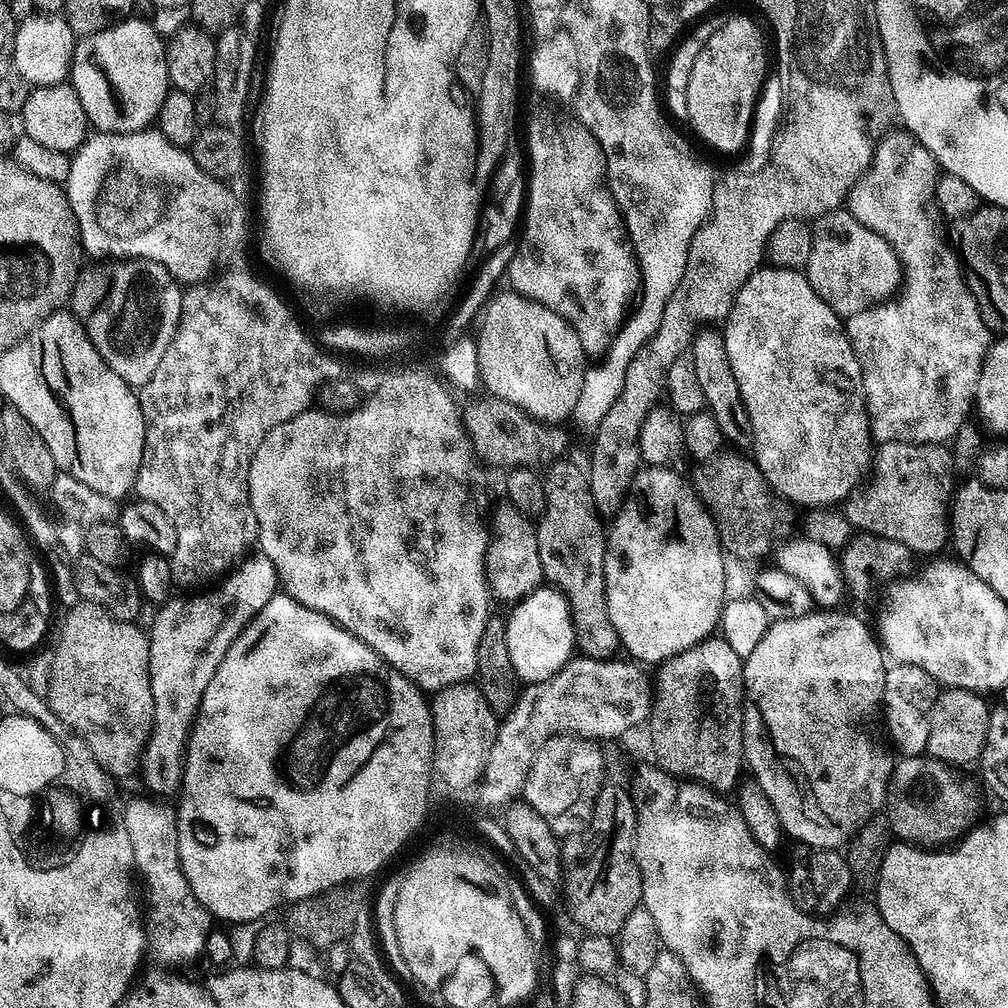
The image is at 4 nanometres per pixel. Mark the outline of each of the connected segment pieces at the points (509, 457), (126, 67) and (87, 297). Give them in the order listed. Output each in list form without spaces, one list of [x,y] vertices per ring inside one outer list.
[[[487,398],[463,409],[464,426],[476,448],[476,455],[485,465],[501,464],[501,469],[547,466],[563,457],[568,448],[568,436],[563,427],[532,419],[516,404]]]
[[[129,18],[101,32],[81,36],[76,41],[70,83],[78,94],[78,102],[82,102],[82,110],[86,110],[89,125],[96,132],[143,132],[155,121],[162,102],[168,96],[166,40],[156,33],[154,25],[147,23],[150,22],[144,18]]]
[[[125,260],[123,262],[104,262],[101,268],[81,271],[70,297],[70,311],[76,321],[86,330],[90,342],[94,342],[94,350],[102,354],[106,366],[122,378],[134,390],[139,390],[154,374],[158,362],[162,362],[162,354],[166,354],[166,346],[176,333],[176,327],[182,314],[181,285],[172,279],[171,274],[161,264],[149,260]]]

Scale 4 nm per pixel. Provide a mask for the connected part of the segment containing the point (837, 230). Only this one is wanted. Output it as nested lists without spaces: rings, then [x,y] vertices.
[[[847,210],[827,212],[811,221],[814,247],[806,275],[810,286],[841,318],[891,300],[901,291],[902,269],[890,242],[862,226]]]

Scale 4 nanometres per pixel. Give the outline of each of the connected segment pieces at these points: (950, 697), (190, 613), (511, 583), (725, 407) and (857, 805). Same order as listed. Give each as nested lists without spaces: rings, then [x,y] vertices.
[[[944,688],[939,693],[928,713],[926,721],[929,724],[929,740],[927,755],[933,760],[940,760],[943,764],[957,766],[956,764],[975,765],[980,759],[986,730],[988,729],[988,714],[990,704],[978,692],[971,692],[965,688]]]
[[[253,551],[245,555],[216,586],[213,592],[204,592],[189,600],[169,598],[155,609],[156,617],[148,632],[152,726],[140,753],[138,777],[144,783],[145,790],[153,792],[156,798],[177,795],[184,775],[188,734],[196,721],[202,694],[206,694],[206,686],[210,686],[210,678],[214,678],[214,670],[218,670],[222,658],[226,658],[226,650],[230,650],[234,638],[238,638],[240,631],[256,617],[258,610],[262,610],[262,606],[277,595],[274,562],[270,562],[264,552]]]
[[[507,502],[501,504],[501,508],[497,512],[495,509],[490,520],[490,539],[484,569],[486,570],[491,595],[495,599],[497,596],[500,600],[515,602],[529,596],[535,588],[541,587],[544,580],[544,571],[542,570],[542,558],[538,558],[538,534],[536,533],[535,523],[529,517],[521,514],[513,504]]]
[[[720,330],[697,331],[692,340],[690,355],[694,362],[694,370],[698,377],[698,386],[702,386],[704,407],[718,422],[718,430],[725,441],[736,448],[751,449],[752,427],[746,414],[746,406],[742,402],[742,390],[738,390],[738,382],[734,378],[734,370],[730,370],[730,358],[726,358],[724,334]]]
[[[813,610],[802,618],[773,620],[769,623],[766,634],[762,634],[762,642],[758,642],[758,647],[750,655],[743,657],[744,730],[750,730],[758,742],[760,730],[754,732],[754,718],[764,718],[782,750],[790,750],[792,754],[804,756],[812,748],[814,762],[822,756],[820,760],[824,766],[824,776],[834,778],[824,780],[824,790],[816,788],[818,802],[826,816],[830,816],[834,826],[804,826],[808,830],[800,828],[800,832],[812,836],[806,836],[806,846],[809,849],[836,850],[847,845],[855,832],[871,816],[877,815],[883,809],[884,795],[894,763],[893,753],[888,748],[889,753],[884,749],[884,744],[876,733],[876,712],[878,716],[882,708],[886,669],[884,660],[886,661],[885,655],[879,641],[874,637],[873,629],[871,632],[858,617],[850,616],[844,613],[844,610]]]

